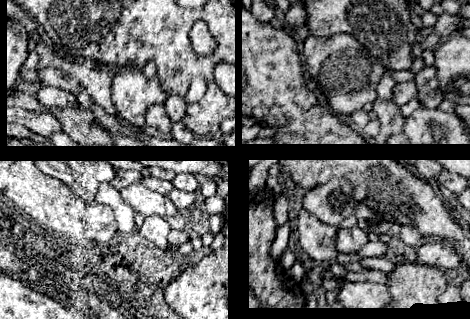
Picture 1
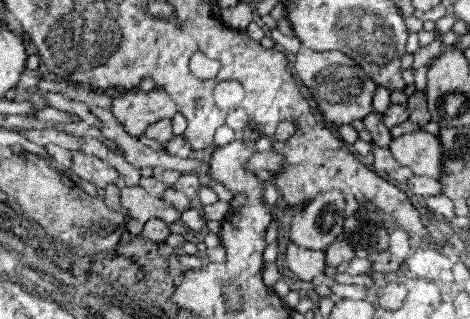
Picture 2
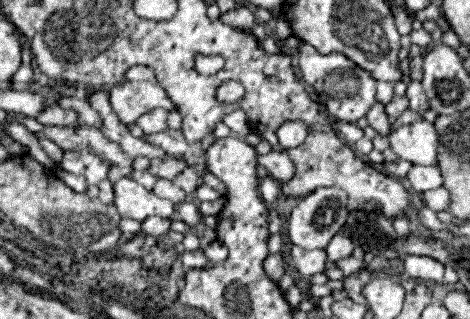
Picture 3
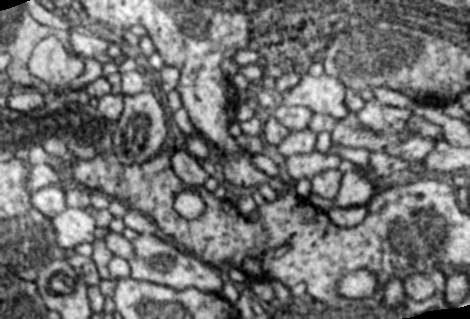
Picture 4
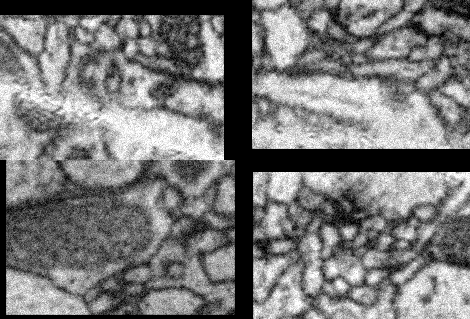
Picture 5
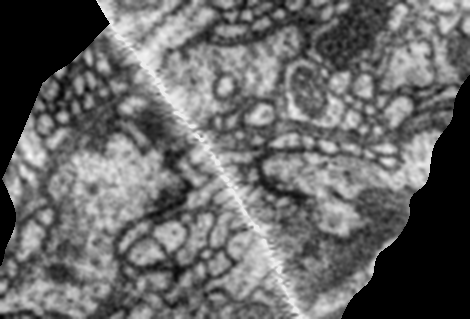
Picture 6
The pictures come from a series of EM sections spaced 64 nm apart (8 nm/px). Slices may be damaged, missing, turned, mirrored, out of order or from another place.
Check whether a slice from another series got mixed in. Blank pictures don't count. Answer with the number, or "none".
5

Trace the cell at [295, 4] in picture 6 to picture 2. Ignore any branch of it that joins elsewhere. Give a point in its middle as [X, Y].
[403, 174]

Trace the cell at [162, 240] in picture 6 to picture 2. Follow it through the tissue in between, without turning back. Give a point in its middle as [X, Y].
[161, 130]

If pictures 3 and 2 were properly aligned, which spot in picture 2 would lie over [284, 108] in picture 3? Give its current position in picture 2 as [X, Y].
[279, 102]

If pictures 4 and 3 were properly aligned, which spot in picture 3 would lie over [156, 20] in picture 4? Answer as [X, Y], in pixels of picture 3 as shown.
[274, 318]

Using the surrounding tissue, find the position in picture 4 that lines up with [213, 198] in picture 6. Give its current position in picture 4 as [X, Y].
[275, 175]

